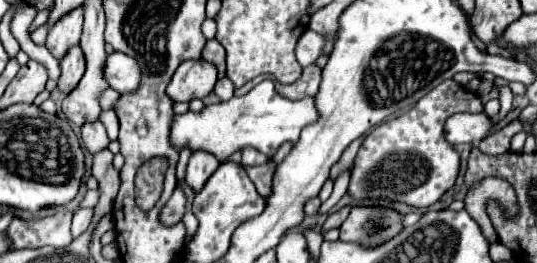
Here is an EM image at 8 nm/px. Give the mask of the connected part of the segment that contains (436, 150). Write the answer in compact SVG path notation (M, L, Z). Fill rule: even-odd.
M445 80L407 114L375 126L357 152L349 182L351 196L389 198L417 208L435 204L455 184L459 172L459 154L443 138L445 120L457 112L483 112L483 102L455 80Z

